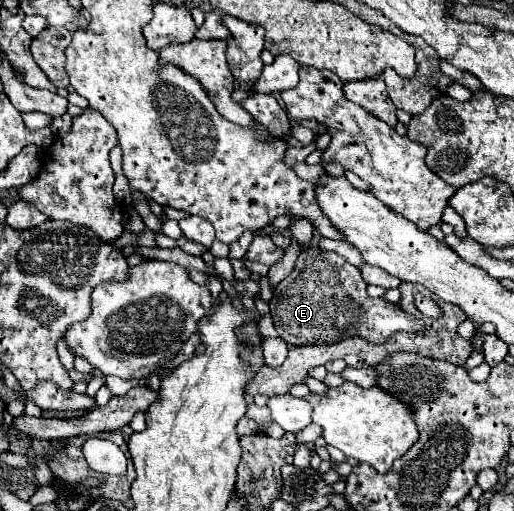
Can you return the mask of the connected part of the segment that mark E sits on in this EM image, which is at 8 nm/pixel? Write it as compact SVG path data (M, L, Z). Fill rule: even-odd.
M308 244L300 248L300 256L292 268L292 272L272 290L270 298L270 312L280 338L284 338L292 346L308 346L308 344L332 344L342 340L344 336L362 336L374 344L384 344L390 334L404 330L404 332L422 332L424 322L406 314L400 306L386 302L384 298L370 298L366 292L366 282L356 266L352 266L346 258L338 256L336 252L326 252L318 244Z

